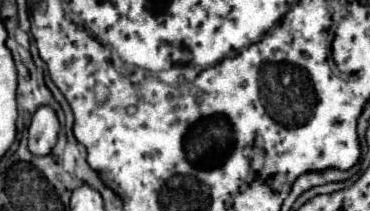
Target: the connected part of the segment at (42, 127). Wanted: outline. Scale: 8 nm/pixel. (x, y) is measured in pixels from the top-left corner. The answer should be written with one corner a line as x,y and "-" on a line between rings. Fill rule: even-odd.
50,106
38,108
38,112
32,118
32,124
28,128
28,148
36,156
46,156
58,140
58,118

